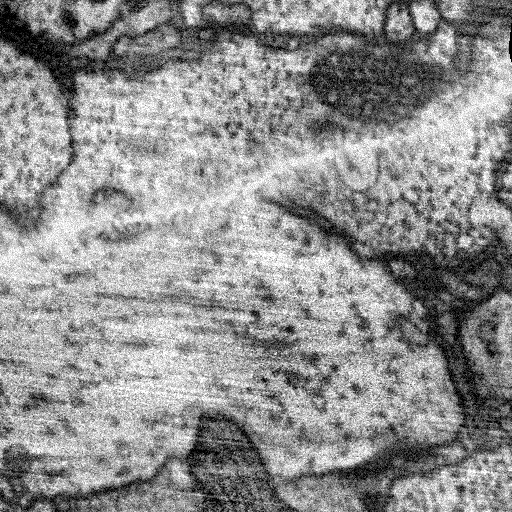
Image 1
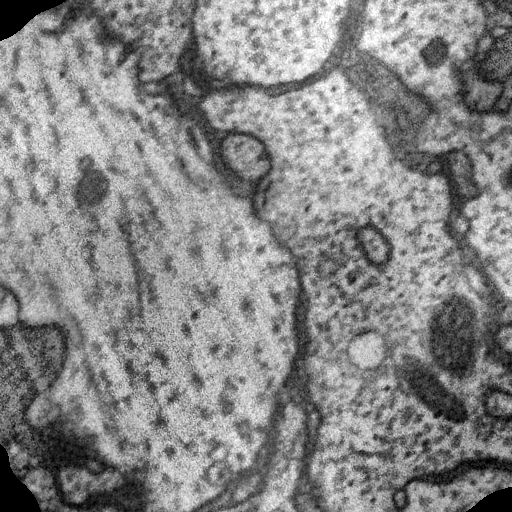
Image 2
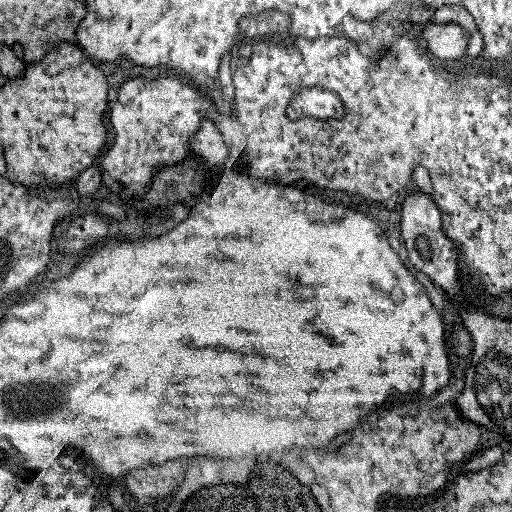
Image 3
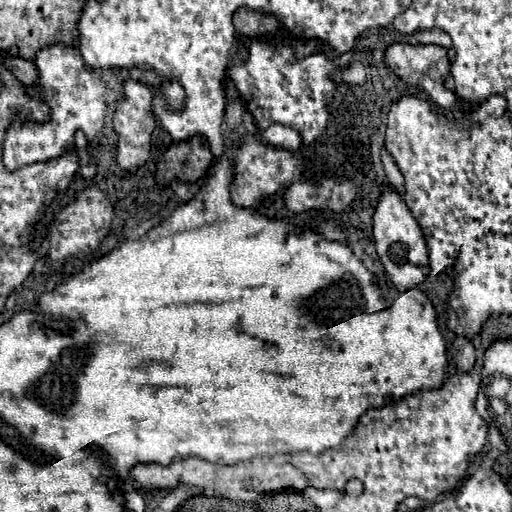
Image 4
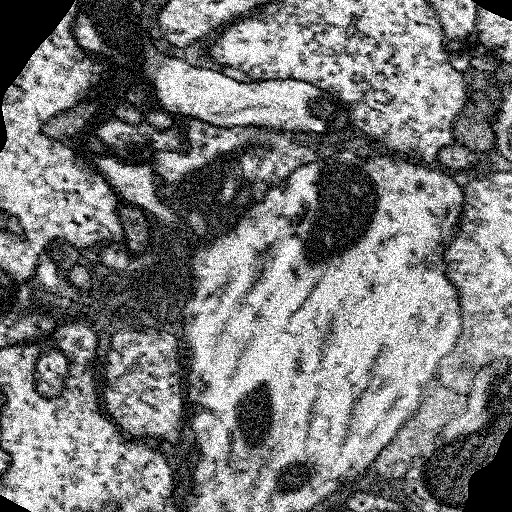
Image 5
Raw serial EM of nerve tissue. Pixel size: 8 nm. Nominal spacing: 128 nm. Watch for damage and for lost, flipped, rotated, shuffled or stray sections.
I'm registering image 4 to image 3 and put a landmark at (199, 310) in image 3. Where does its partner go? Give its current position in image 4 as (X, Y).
(175, 334)

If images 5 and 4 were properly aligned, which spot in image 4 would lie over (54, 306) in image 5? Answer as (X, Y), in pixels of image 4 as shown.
(90, 113)

